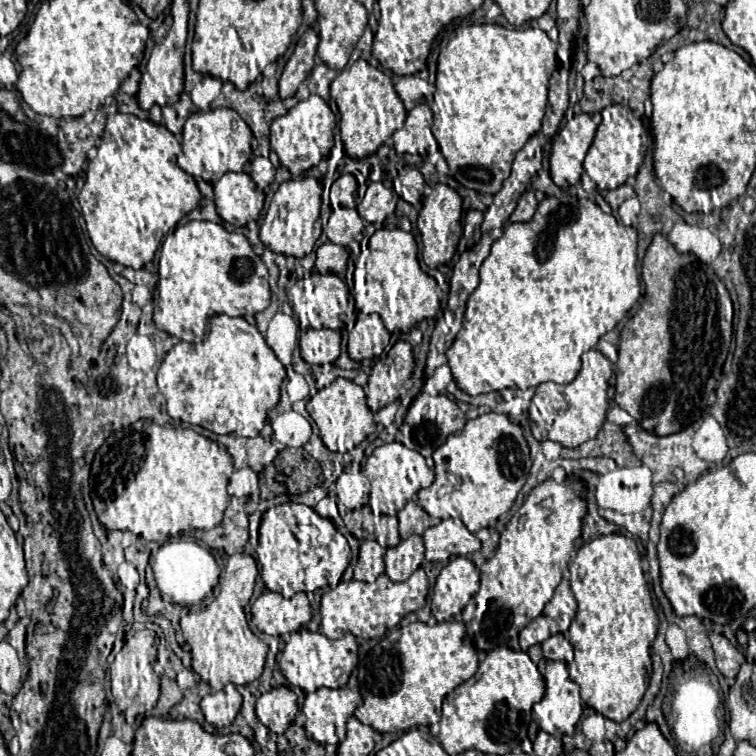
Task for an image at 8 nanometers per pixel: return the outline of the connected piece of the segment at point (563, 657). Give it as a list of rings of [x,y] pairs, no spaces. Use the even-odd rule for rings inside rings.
[[[562,633],[552,635],[550,639],[546,639],[546,641],[542,643],[542,651],[544,651],[544,657],[546,657],[546,659],[564,661],[564,663],[572,663],[572,661],[574,661],[572,645],[570,645],[570,641],[568,641]]]

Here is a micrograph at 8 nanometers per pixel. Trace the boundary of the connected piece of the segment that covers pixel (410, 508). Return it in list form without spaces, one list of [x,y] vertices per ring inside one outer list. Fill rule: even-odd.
[[[408,501],[408,503],[404,505],[404,509],[398,511],[400,537],[402,537],[402,539],[408,539],[408,537],[414,535],[414,533],[422,535],[428,527],[438,525],[438,523],[443,520],[444,519],[438,519],[438,517],[430,517],[416,501]]]

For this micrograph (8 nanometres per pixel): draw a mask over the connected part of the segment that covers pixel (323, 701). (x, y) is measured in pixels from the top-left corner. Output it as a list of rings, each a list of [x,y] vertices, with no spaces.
[[[320,687],[306,695],[301,711],[306,715],[306,737],[320,745],[336,745],[346,735],[346,721],[362,703],[362,695],[348,689]]]

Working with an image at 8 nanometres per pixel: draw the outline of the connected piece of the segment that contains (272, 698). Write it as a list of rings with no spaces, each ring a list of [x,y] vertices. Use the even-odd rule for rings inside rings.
[[[276,687],[256,701],[258,719],[274,733],[284,733],[298,713],[296,693],[288,687]]]

